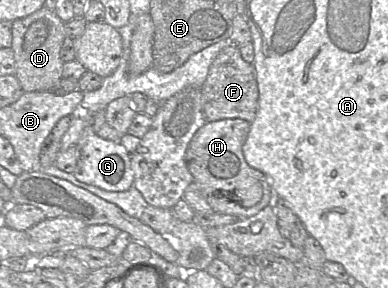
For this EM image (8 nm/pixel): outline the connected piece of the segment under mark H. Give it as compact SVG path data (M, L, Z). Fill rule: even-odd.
M221 119L208 121L191 139L185 153L185 162L201 193L215 213L230 214L238 218L249 218L268 205L273 205L275 194L269 179L259 170L252 168L243 155L243 144L247 139L251 123L244 119ZM246 178L257 179L263 190L262 199L254 206L243 207L233 194L237 182Z

